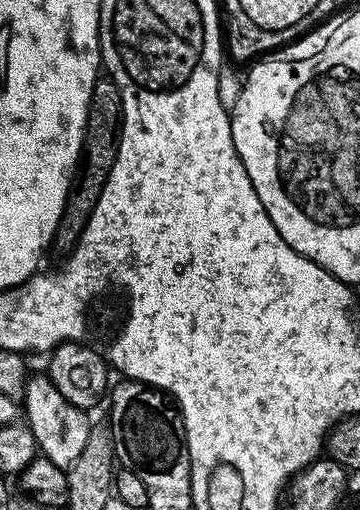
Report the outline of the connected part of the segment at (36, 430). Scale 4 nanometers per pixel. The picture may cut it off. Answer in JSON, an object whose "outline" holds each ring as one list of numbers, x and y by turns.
{"outline":[[31,374,27,378,24,422,32,429,32,433,36,437,41,458,52,461,52,465,57,467,69,469,76,461,76,457,80,457,84,445,88,445,92,424,86,418,88,418,87,412,72,405,64,397,64,393,60,393,60,389,56,389,56,385,52,385,49,374]]}

